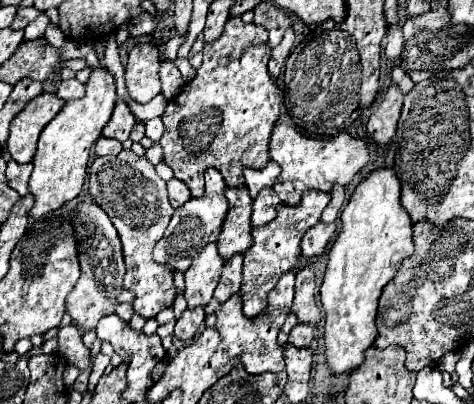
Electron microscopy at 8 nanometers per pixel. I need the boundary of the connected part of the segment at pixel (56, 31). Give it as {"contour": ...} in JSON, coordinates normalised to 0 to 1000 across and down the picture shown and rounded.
{"contour":[[[105,59],[105,64],[97,69],[97,99],[101,99],[101,104],[110,104],[114,114],[122,114],[122,119],[139,109],[139,89],[135,89],[135,84],[131,84],[131,74],[127,74],[127,69],[118,69],[114,59]]]}

